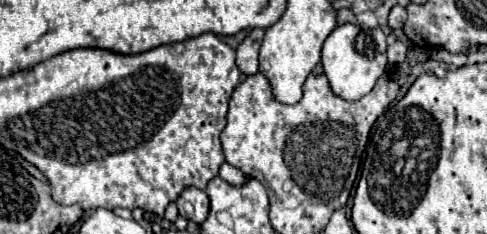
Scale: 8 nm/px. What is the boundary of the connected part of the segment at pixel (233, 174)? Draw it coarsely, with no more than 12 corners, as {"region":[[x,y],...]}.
{"region":[[230,164],[220,166],[220,176],[232,186],[244,184],[244,176]]}

